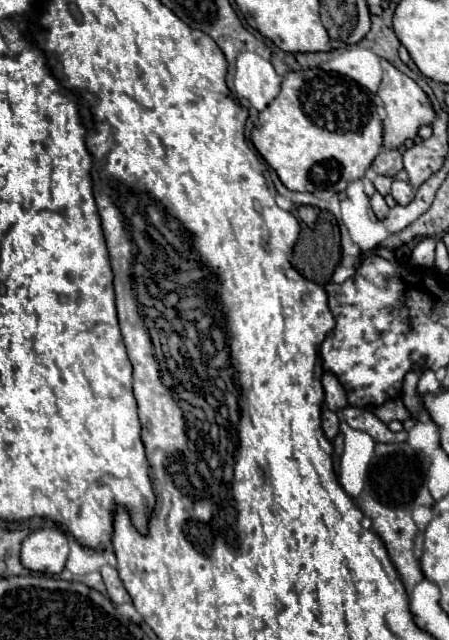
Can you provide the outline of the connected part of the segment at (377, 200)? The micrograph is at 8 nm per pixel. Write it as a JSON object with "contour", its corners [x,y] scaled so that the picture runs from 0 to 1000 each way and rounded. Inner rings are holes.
{"contour":[[[835,302],[835,305],[826,308],[826,327],[831,327],[831,333],[840,336],[840,342],[844,342],[844,345],[853,345],[853,342],[862,339],[862,330],[866,330],[866,323],[862,323],[857,311],[853,311],[844,302]]]}

